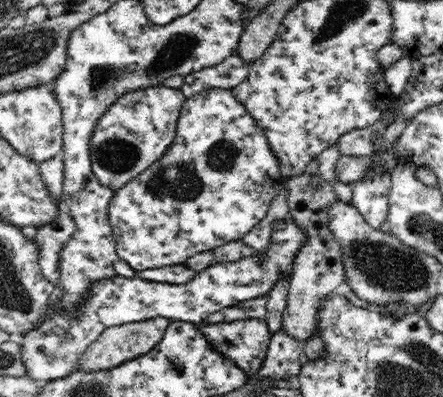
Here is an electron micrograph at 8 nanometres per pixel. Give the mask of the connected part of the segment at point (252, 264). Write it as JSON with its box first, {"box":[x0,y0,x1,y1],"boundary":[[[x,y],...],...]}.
{"box":[17,219,307,381],"boundary":[[[287,219],[273,223],[271,243],[263,261],[260,253],[256,252],[253,257],[240,261],[213,263],[196,272],[187,285],[146,281],[137,275],[133,278],[115,275],[116,277],[94,282],[90,296],[85,297],[85,301],[77,307],[77,317],[70,317],[62,311],[62,307],[53,308],[51,313],[45,313],[41,325],[17,338],[22,348],[23,364],[27,366],[27,376],[35,381],[53,381],[73,373],[78,369],[79,361],[89,345],[109,327],[147,321],[153,317],[197,324],[225,307],[255,297],[268,296],[282,277],[281,273],[287,273],[290,277],[293,263],[307,241],[307,233],[295,221]]]}

